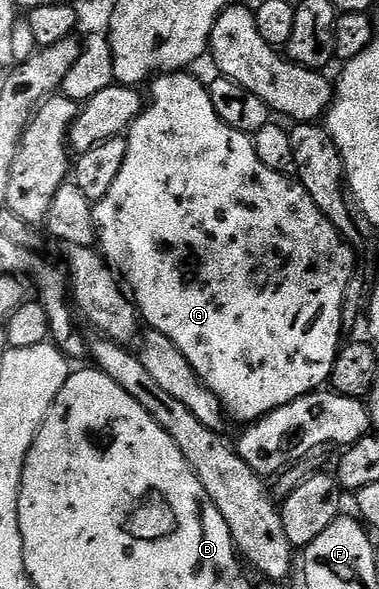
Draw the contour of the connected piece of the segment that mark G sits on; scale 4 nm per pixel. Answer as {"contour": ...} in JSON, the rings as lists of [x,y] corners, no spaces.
{"contour":[[[185,70],[167,72],[152,81],[153,100],[151,96],[141,117],[129,127],[129,145],[127,158],[123,158],[123,170],[119,170],[119,178],[115,178],[109,193],[94,207],[93,220],[97,224],[100,251],[127,285],[140,319],[152,331],[171,338],[171,342],[183,350],[183,358],[191,362],[195,374],[199,374],[215,398],[219,398],[221,407],[232,419],[234,416],[237,420],[245,420],[241,422],[256,422],[271,414],[271,410],[279,410],[279,406],[287,406],[308,392],[318,391],[329,384],[329,375],[343,344],[343,302],[350,282],[355,279],[353,267],[357,264],[357,256],[353,253],[354,245],[337,231],[337,227],[322,214],[319,206],[311,202],[311,194],[307,194],[305,187],[294,177],[267,170],[267,166],[259,162],[259,154],[255,154],[252,136],[231,130],[231,126],[227,126],[227,122],[215,114],[208,87],[189,74]]]}

